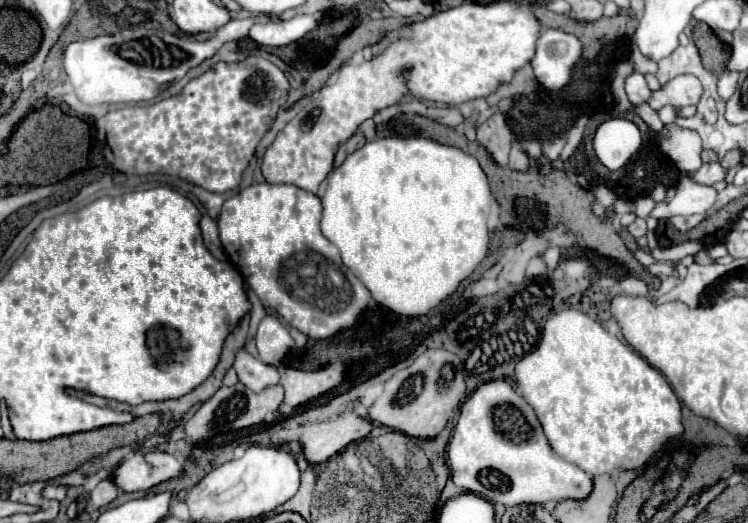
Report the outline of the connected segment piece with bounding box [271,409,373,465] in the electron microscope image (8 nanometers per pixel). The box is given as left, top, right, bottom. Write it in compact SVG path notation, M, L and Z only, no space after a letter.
M347 409L339 415L337 421L331 421L331 423L315 423L315 425L303 425L303 427L295 427L295 429L281 429L273 435L271 443L279 447L279 445L285 445L291 441L299 441L303 447L305 459L311 465L319 465L319 463L327 461L329 457L333 457L335 453L339 453L341 449L345 449L349 443L361 441L363 437L367 437L371 429L373 429L373 425L367 419L363 419L355 409Z

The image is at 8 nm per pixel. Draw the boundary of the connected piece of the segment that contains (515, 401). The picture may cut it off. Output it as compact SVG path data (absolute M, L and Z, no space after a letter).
M495 379L483 383L461 405L461 415L447 445L447 465L451 469L451 479L457 487L461 487L463 491L477 493L493 503L503 503L505 507L521 503L543 505L547 501L565 501L565 499L581 501L587 499L589 493L593 491L593 479L585 471L557 457L557 453L553 451L543 433L543 427L533 407L519 393L515 393L513 385L507 379Z

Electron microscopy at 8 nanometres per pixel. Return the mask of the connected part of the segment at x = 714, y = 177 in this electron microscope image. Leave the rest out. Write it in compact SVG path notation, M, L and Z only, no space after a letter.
M705 163L701 169L687 173L687 177L699 185L717 185L723 181L725 173L727 171L719 163Z

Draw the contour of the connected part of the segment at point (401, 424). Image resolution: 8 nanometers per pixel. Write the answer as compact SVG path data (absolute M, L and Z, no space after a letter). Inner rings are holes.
M429 349L415 363L403 371L397 371L387 383L383 393L369 407L367 415L385 427L401 431L417 439L435 439L455 413L461 397L465 395L465 379L461 367L455 363L455 355L443 349Z

